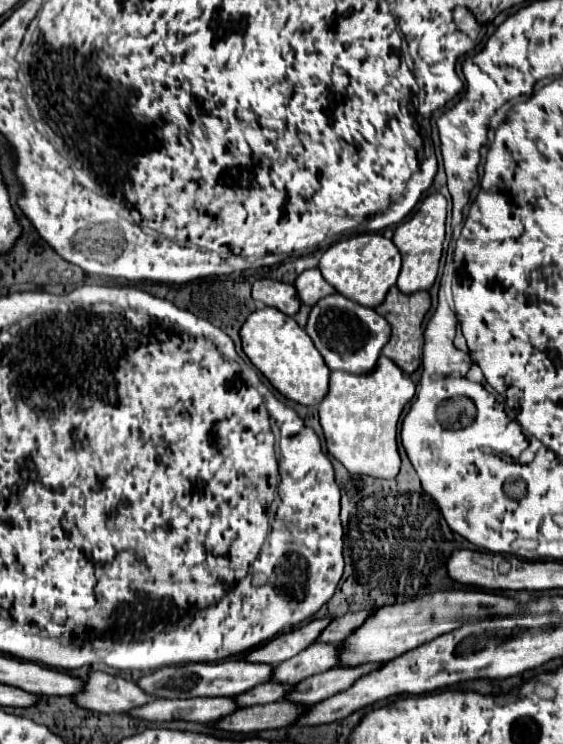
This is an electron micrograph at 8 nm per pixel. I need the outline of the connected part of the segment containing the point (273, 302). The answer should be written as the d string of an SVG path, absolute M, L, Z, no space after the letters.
M259 279L253 283L253 299L267 307L275 307L289 317L293 317L301 307L297 289L293 285L271 279Z

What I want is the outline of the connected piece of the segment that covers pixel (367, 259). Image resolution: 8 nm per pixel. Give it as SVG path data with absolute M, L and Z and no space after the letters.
M363 233L331 245L323 253L319 261L319 269L323 277L337 289L337 293L363 307L375 309L397 281L401 269L401 255L391 239L379 233Z

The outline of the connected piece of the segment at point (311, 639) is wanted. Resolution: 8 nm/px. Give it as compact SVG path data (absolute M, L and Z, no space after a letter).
M331 617L325 619L313 619L303 627L297 627L289 633L279 633L277 637L273 637L267 645L261 645L259 649L251 651L245 659L247 661L267 661L273 665L279 665L291 657L295 657L297 653L301 653L303 649L307 649L309 645L313 645L317 641L317 637L321 635L321 631L331 623Z

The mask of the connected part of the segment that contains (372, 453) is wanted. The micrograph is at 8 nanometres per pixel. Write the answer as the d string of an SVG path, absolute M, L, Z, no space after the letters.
M383 355L375 369L365 375L333 371L329 393L319 405L319 421L325 433L327 451L341 461L349 473L393 479L401 467L397 451L397 421L413 395L415 383Z

